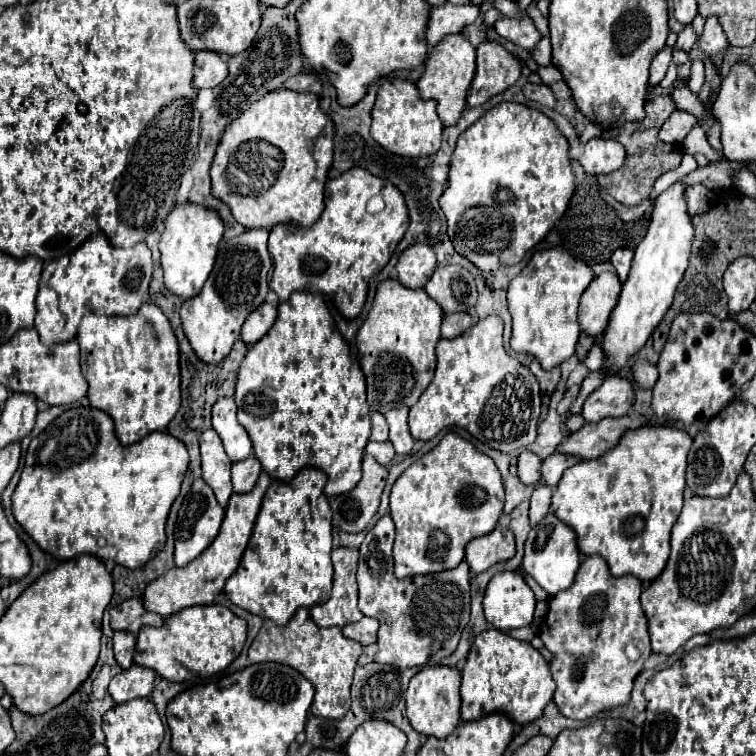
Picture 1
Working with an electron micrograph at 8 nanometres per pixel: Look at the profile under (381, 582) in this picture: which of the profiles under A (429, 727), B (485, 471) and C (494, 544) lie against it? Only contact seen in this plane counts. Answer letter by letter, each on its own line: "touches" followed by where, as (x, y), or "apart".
A: touches (431, 665)
B: touches (412, 574)
C: touches (469, 566)

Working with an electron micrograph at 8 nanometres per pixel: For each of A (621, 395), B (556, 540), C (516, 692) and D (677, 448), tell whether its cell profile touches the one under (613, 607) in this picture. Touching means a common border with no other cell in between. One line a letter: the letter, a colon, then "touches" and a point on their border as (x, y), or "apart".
A: apart
B: touches (573, 581)
C: touches (553, 680)
D: touches (611, 572)

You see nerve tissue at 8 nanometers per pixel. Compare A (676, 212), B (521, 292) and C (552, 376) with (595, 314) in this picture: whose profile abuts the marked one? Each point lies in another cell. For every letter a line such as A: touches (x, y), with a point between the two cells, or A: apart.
A: touches (611, 312)
B: touches (578, 304)
C: apart

